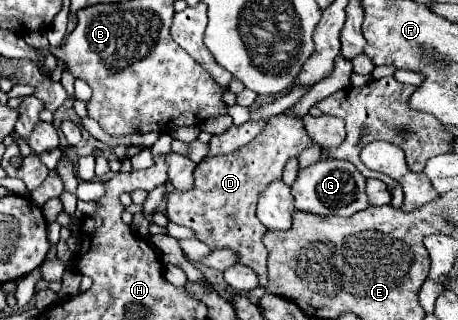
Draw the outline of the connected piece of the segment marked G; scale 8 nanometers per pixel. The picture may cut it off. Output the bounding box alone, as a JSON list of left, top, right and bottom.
[291,161,369,217]

